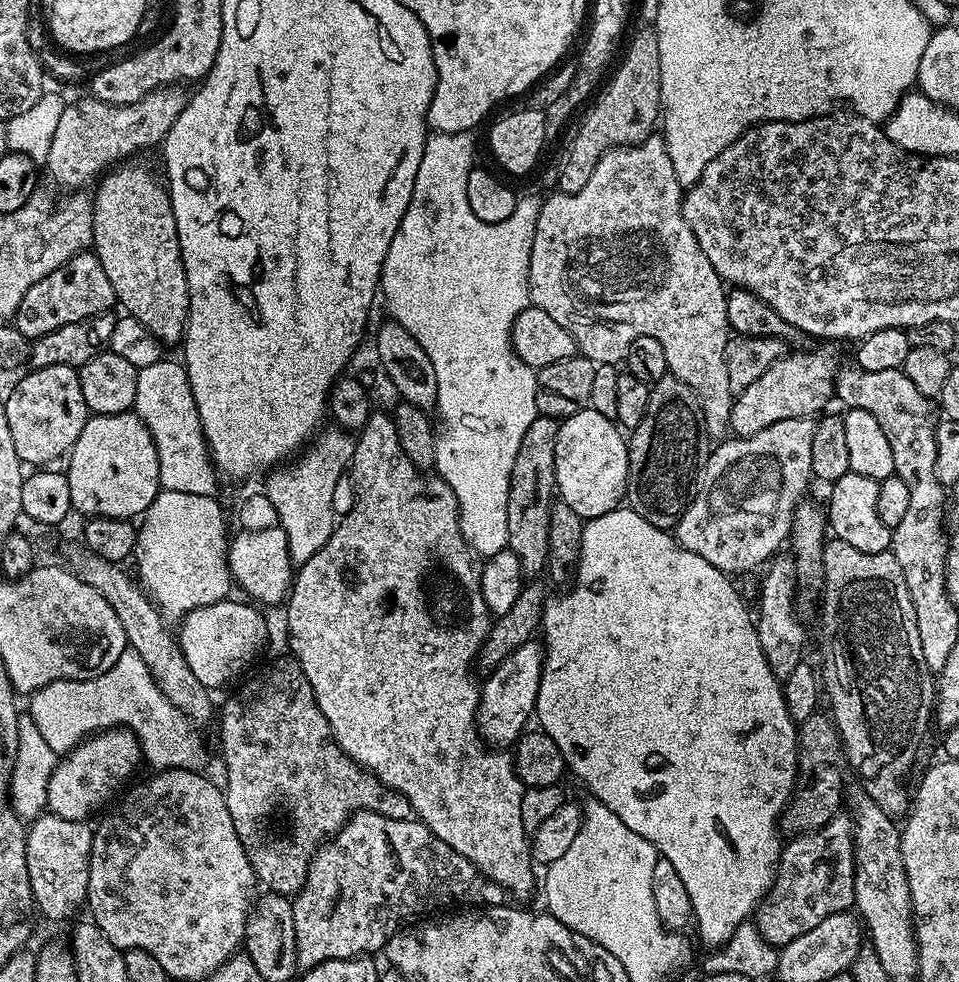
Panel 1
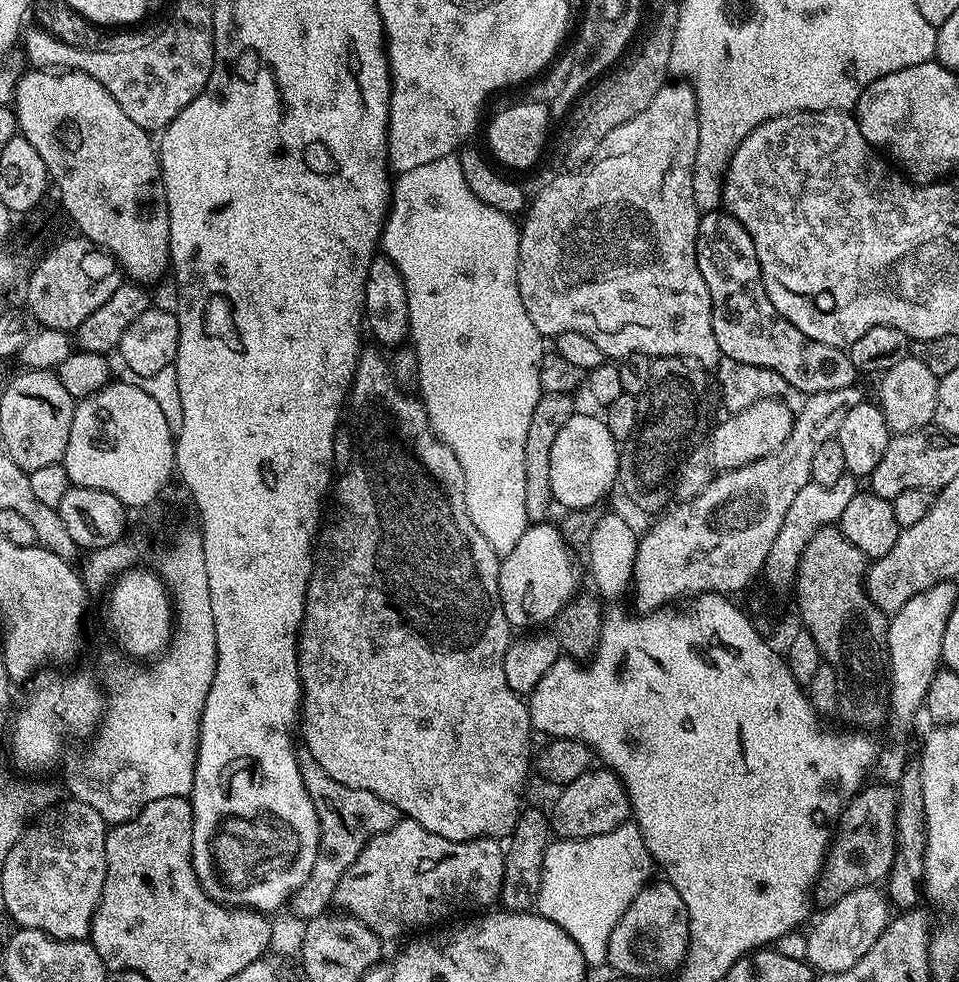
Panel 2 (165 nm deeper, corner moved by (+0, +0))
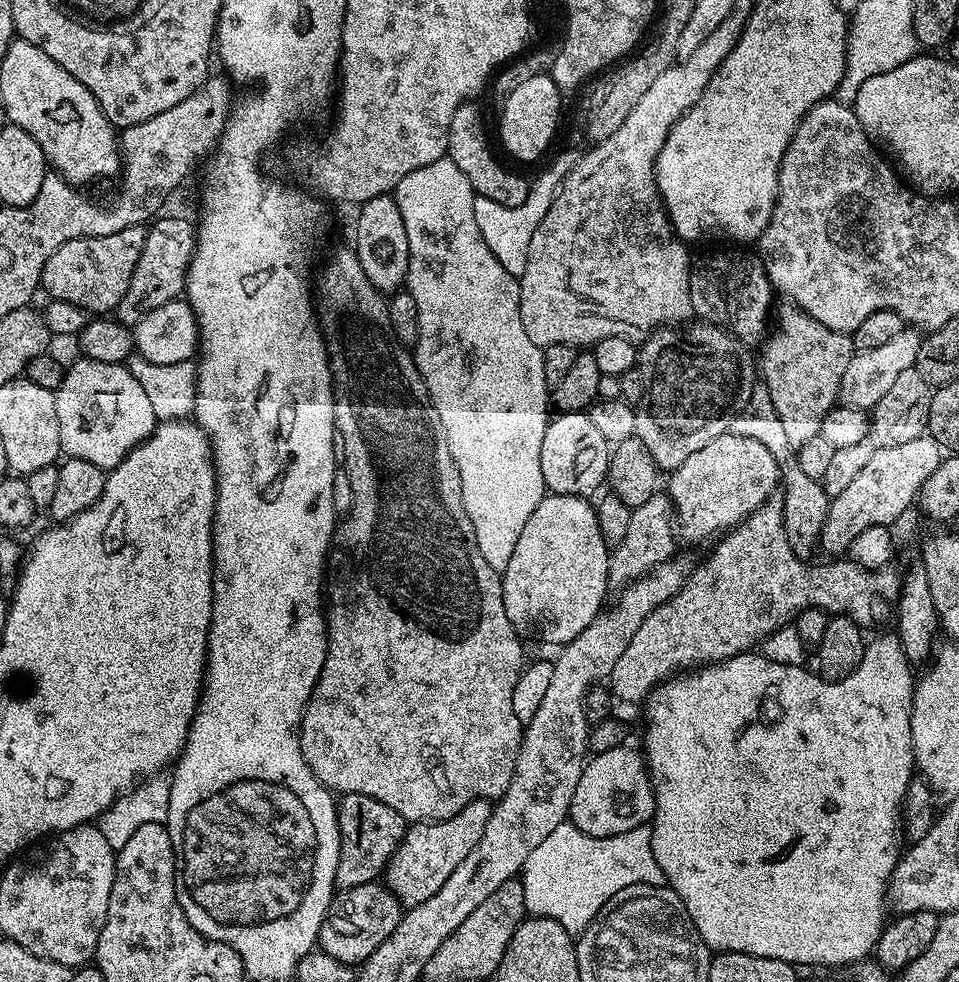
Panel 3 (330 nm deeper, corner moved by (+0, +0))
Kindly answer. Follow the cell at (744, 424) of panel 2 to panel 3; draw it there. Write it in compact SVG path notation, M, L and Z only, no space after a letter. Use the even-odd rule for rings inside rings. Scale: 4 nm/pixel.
M729 430L714 438L714 442L706 442L698 454L690 454L682 466L671 469L669 476L672 477L666 495L672 501L679 539L700 544L711 536L719 537L735 529L751 512L758 510L769 494L777 491L780 468L774 454L762 442L736 436Z

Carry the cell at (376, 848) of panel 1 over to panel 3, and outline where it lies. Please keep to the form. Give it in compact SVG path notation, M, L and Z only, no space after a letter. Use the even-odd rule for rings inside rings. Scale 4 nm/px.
M475 800L445 820L409 823L398 850L394 850L384 869L382 880L388 891L408 908L418 906L426 902L426 898L438 894L438 890L442 890L442 882L446 882L446 878L458 870L466 854L478 846L478 838L482 838L482 830L486 822L490 822L491 813L492 804L489 801Z

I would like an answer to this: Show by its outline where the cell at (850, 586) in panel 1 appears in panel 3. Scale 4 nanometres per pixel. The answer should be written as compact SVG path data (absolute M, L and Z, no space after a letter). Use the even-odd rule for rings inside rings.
M763 386L753 387L750 398L737 411L730 425L730 431L742 438L754 438L774 454L776 464L780 468L780 480L782 481L782 495L784 497L784 532L788 536L790 546L794 554L801 558L808 558L812 547L817 547L818 537L823 533L824 523L828 517L828 505L830 497L824 489L823 483L814 478L809 478L803 470L798 470L796 453L786 439L782 427L782 418L778 418L778 410L774 410L774 402L770 402L770 394Z

